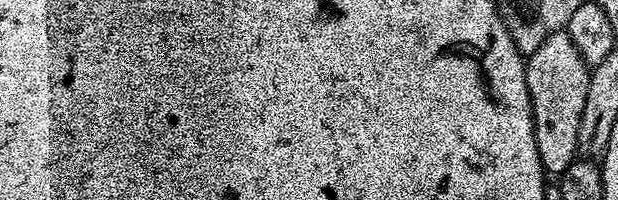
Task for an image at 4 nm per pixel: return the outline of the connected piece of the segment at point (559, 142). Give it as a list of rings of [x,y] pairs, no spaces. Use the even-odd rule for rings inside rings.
[[[560,30],[546,38],[526,59],[526,80],[542,170],[547,176],[560,176],[576,158],[576,133],[580,129],[580,113],[584,113],[584,97],[590,84],[588,65],[580,57],[576,45],[572,45],[565,30]]]

